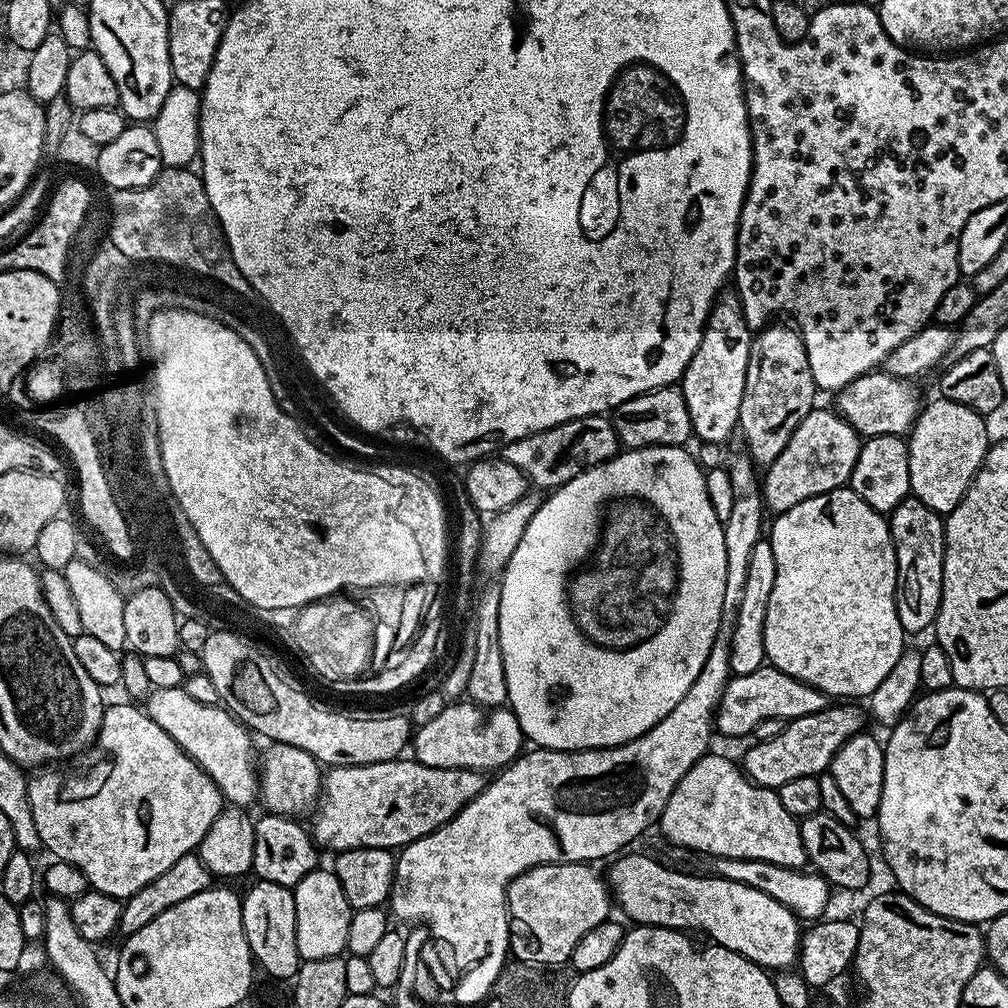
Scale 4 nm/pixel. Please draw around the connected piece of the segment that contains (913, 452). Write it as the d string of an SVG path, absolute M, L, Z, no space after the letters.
M941 396L935 397L935 399L930 404L923 405L920 416L916 420L915 426L912 427L906 443L908 445L908 461L910 462L911 495L932 511L945 516L952 512L954 506L965 496L970 482L975 478L981 462L984 461L985 455L988 453L992 438L988 436L988 426L985 422L987 419L981 413Z

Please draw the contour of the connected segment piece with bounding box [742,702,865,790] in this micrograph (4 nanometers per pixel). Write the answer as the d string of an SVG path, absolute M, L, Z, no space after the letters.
M836 702L831 706L822 709L818 714L806 714L797 720L787 721L784 729L777 737L769 740L756 742L752 749L745 754L742 767L744 775L763 788L777 789L782 786L782 782L790 782L793 778L806 778L807 776L819 777L827 773L832 767L834 754L851 736L856 735L865 727L864 720L860 717L860 712L856 708L851 708L851 703Z

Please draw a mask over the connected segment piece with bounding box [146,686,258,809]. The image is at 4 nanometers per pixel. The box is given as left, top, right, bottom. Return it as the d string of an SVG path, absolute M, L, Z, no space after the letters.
M181 686L170 690L152 689L146 697L146 711L149 718L158 722L158 726L162 726L162 730L166 730L180 749L215 782L229 805L247 809L248 804L257 803L258 772L254 767L254 752L252 756L253 737L227 708L194 702Z

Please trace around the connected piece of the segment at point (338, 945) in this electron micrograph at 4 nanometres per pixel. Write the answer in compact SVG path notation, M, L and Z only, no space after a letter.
M317 870L306 874L306 878L296 884L292 897L296 915L296 945L301 961L340 956L348 947L350 918L354 909L346 902L346 894L342 894L342 882L338 882L335 871Z

